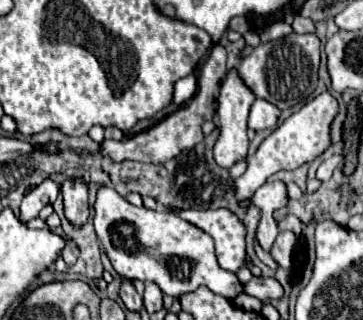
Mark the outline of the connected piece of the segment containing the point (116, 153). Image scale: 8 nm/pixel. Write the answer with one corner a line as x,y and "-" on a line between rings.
218,45
212,47
210,57
206,59
206,65
198,77
198,91
192,97
192,101
188,101
186,105
182,105
178,111
174,111
172,115
168,115
164,121
160,121
158,125
150,127
148,131
142,131
134,137
128,137
126,141
102,141
100,143
100,151
102,155
110,157
112,161
140,161
140,163
166,163
168,159
176,157
180,151
184,149
192,149
194,145
198,145
202,141
202,121
208,121
214,117
216,107
218,107
218,91
220,91
220,83
222,77
226,73
226,49

